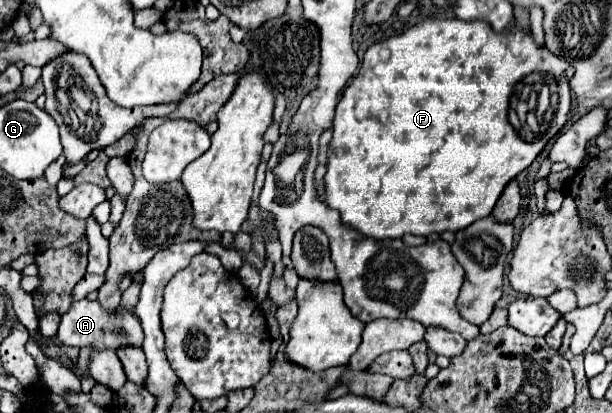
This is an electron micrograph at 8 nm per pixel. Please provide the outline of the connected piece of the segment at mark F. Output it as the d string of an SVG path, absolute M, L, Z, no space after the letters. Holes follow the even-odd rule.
M426 18L422 22L418 22L416 26L408 28L402 34L396 34L392 38L386 38L382 42L372 44L362 60L362 66L358 68L356 78L352 78L352 82L346 86L340 104L336 106L336 116L334 116L334 138L328 150L328 164L326 164L326 204L334 210L340 212L340 218L344 224L360 230L366 236L372 236L376 240L386 240L386 238L402 238L404 234L416 234L416 236L428 236L432 232L440 234L440 232L458 232L464 230L466 226L470 226L472 222L490 216L496 200L500 198L504 186L514 180L522 170L526 170L534 158L542 152L542 148L546 146L546 142L550 138L554 138L564 124L568 122L568 114L570 114L570 100L572 100L572 92L570 92L570 82L572 78L572 68L558 58L556 54L552 54L546 46L538 46L532 38L532 34L528 30L524 30L518 22L512 22L512 32L504 30L504 32L494 32L486 22L476 22L476 20L438 20L438 18ZM528 74L546 74L552 76L556 80L556 88L558 88L558 104L556 108L548 108L544 114L540 114L538 110L528 112L528 134L518 132L510 120L508 120L508 108L510 108L510 98L514 94L516 84L528 76Z

